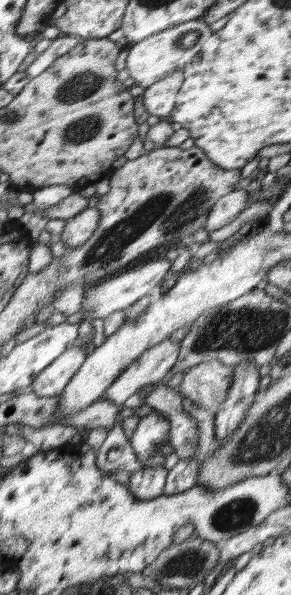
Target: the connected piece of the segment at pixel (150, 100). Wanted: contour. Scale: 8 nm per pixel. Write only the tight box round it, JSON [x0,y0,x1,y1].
[142,70,184,119]

